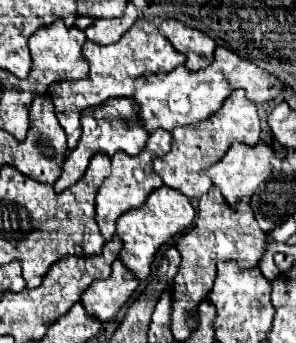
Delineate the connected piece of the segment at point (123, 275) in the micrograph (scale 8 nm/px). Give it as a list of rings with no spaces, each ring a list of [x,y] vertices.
[[[114,261],[112,275],[108,279],[94,281],[84,291],[82,305],[92,319],[104,323],[120,311],[120,307],[132,297],[136,287],[136,275],[132,275],[132,271],[128,271],[120,261]]]

